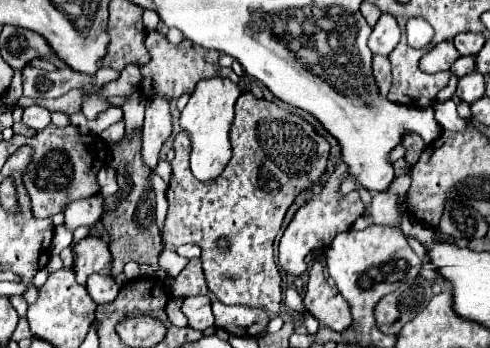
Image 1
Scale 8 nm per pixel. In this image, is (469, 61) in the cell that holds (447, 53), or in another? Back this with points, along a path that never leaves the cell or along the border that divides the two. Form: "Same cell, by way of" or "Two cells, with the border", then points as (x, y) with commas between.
Two cells, with the border (449, 73), (451, 64), (453, 64), (453, 62), (455, 62), (457, 58), (460, 58), (460, 56)

